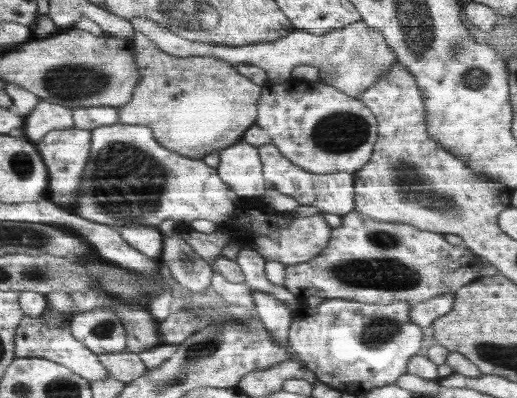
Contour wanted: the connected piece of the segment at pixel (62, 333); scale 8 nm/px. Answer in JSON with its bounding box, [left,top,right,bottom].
[16,304,111,382]

